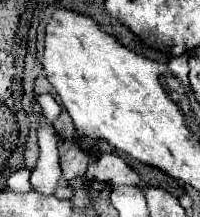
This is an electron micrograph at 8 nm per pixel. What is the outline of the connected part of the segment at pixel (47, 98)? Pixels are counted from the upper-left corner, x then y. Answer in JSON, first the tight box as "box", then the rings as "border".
{"box":[39,95,61,121],"border":[[[41,95],[39,97],[39,103],[41,103],[41,107],[43,107],[43,111],[45,111],[45,115],[47,115],[47,119],[49,121],[53,121],[53,119],[57,119],[59,117],[59,113],[61,113],[61,107],[59,107],[59,103],[53,99],[53,95]]]}

